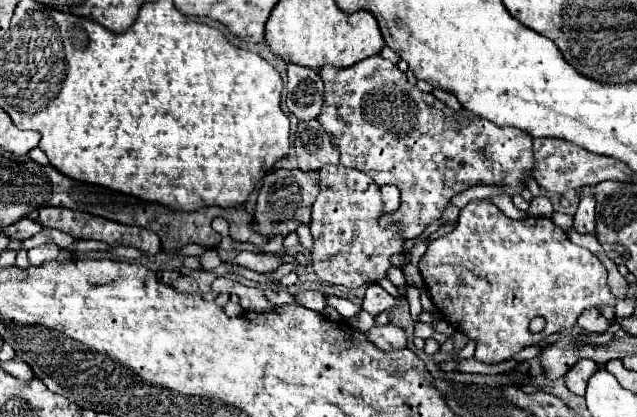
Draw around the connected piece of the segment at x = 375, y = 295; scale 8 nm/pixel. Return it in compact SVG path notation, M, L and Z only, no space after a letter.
M373 283L367 287L367 293L365 293L365 299L363 299L363 309L369 311L371 315L379 315L381 311L385 309L391 309L395 305L399 305L400 300L395 297L391 297L379 283Z

